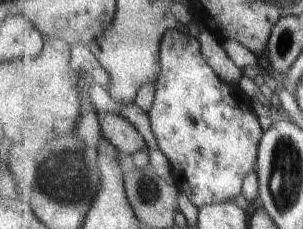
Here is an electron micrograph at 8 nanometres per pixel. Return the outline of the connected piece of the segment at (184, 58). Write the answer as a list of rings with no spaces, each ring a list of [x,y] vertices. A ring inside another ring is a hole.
[[[185,29],[172,30],[163,37],[160,59],[162,62],[162,73],[159,75],[158,81],[156,82],[156,99],[154,100],[153,108],[148,112],[148,115],[152,131],[156,136],[160,150],[169,160],[173,179],[176,181],[176,184],[180,186],[180,190],[186,194],[198,210],[207,205],[233,201],[237,196],[241,196],[245,177],[256,170],[258,164],[258,148],[262,141],[262,136],[264,135],[260,118],[257,117],[257,114],[255,114],[255,110],[253,110],[253,106],[251,105],[251,98],[239,88],[238,84],[226,83],[222,78],[218,77],[218,74],[211,68],[210,63],[208,63],[203,56],[200,40],[190,36]]]

